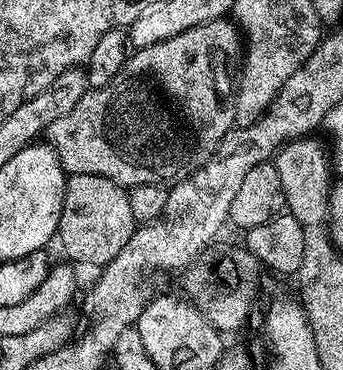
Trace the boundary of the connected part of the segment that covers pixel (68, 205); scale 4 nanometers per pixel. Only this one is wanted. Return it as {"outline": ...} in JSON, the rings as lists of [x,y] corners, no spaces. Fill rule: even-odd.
{"outline":[[[95,174],[70,175],[66,179],[57,236],[61,240],[62,250],[70,256],[68,259],[74,265],[104,266],[111,263],[119,250],[127,246],[134,227],[129,194],[121,185]]]}

